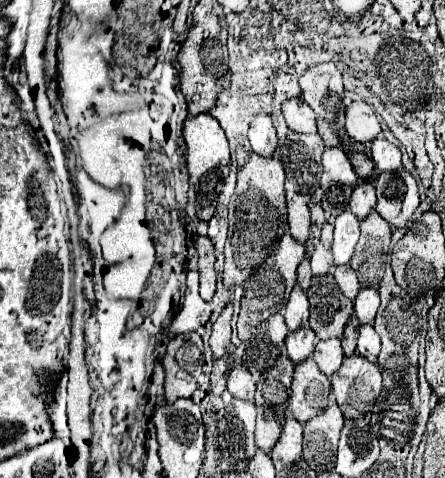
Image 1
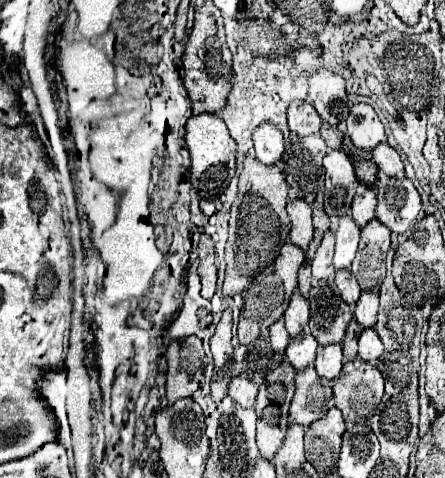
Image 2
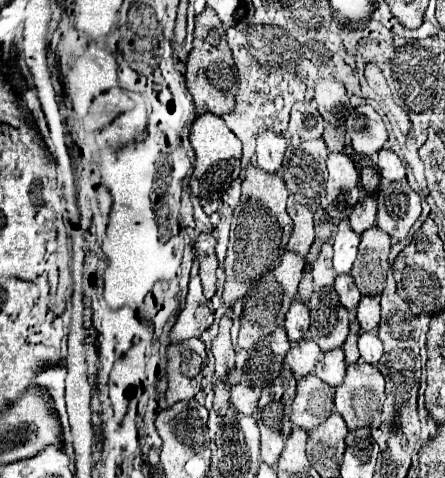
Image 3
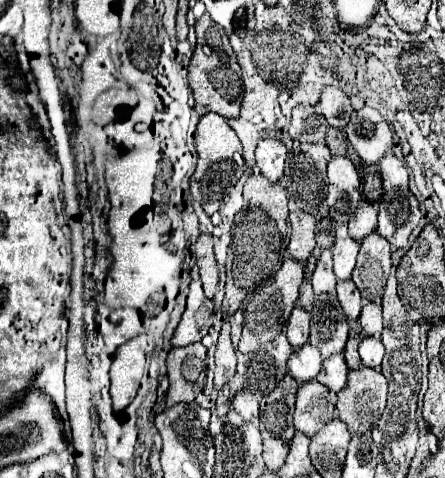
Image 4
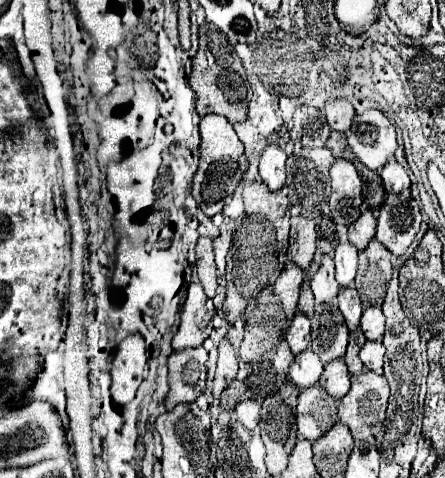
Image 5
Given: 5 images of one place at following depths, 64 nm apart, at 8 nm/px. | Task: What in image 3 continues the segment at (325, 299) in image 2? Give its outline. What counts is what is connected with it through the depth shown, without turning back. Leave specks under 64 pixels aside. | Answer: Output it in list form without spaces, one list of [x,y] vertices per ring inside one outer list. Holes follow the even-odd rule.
[[[314,288],[310,298],[310,338],[322,352],[336,350],[348,336],[348,310],[340,304],[334,288]]]

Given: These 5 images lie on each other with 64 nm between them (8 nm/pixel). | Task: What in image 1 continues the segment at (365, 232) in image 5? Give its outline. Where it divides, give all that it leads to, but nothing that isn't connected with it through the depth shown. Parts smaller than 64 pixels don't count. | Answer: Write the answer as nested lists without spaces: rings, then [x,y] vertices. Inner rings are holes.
[[[360,178],[360,184],[356,186],[356,192],[352,192],[350,210],[358,220],[364,220],[376,206],[376,192],[374,182]]]

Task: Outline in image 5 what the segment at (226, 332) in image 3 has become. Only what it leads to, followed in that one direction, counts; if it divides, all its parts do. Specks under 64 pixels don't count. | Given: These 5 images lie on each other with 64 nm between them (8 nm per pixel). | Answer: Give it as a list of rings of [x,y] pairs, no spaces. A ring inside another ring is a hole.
[[[222,340],[218,346],[218,368],[216,368],[216,378],[214,378],[214,398],[220,400],[222,390],[236,380],[236,372],[238,372],[238,358],[234,354],[234,348],[228,340]]]

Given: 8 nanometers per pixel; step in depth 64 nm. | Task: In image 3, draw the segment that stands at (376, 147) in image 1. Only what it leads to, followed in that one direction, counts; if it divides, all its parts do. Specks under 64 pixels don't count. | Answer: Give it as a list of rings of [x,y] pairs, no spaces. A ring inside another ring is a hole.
[[[382,150],[378,152],[376,166],[380,168],[380,176],[388,182],[402,182],[406,180],[406,168],[402,160],[392,152],[392,150]]]

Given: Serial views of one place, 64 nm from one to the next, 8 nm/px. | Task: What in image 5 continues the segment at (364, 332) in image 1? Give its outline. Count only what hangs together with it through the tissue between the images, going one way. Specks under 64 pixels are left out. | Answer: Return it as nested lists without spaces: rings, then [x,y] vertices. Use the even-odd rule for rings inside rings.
[[[366,342],[360,350],[360,358],[362,358],[366,370],[382,374],[382,366],[384,366],[384,346],[382,346],[382,342]]]

